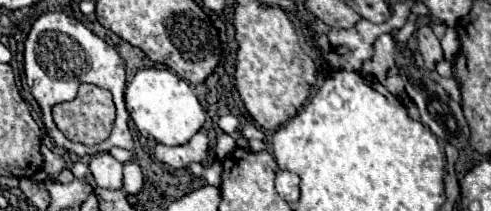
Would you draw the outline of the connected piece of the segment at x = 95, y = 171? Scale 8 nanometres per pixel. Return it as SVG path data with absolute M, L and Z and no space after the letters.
M100 152L90 156L90 176L96 180L100 188L120 190L124 186L122 180L122 162L118 162L110 152Z

